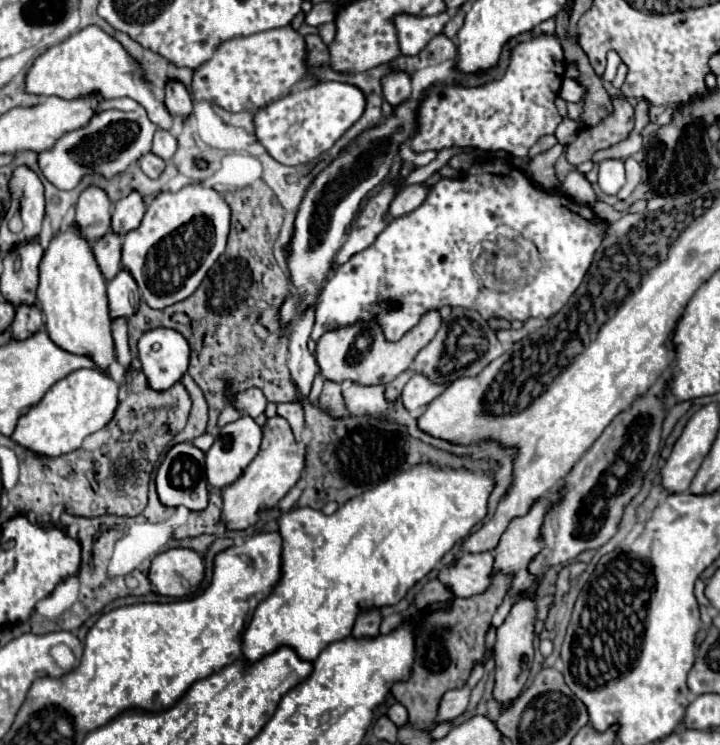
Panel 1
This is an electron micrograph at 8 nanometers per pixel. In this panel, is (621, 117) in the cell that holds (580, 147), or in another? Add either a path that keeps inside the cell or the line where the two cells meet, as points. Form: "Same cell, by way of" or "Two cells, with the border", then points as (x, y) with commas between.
Same cell, by way of (598, 135)

